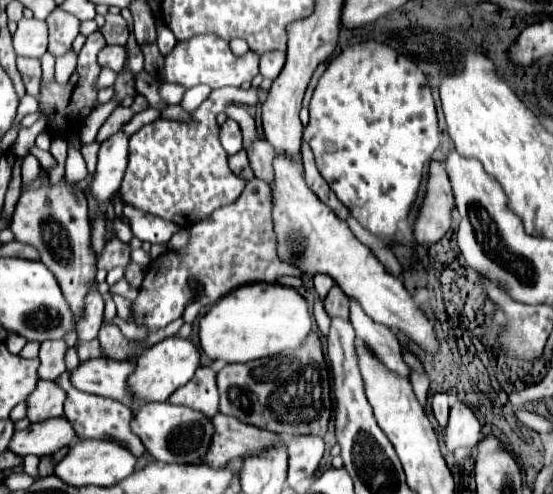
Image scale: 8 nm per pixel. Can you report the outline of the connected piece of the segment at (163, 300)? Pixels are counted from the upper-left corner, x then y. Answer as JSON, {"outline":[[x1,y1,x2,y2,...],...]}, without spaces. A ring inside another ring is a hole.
{"outline":[[253,178,247,182,243,194,237,202,215,210,209,218,191,226,191,242,185,252,169,252,159,258,155,268,157,286,143,286,143,296,137,296,131,304,131,316,127,322,145,326,147,336,165,328,169,322,181,318,187,304,193,300,203,306,213,306,225,294,235,290,237,286,245,286,251,282,275,282,281,274,301,276,297,268,279,260,275,252,275,232,271,220,271,194,269,184]]}

